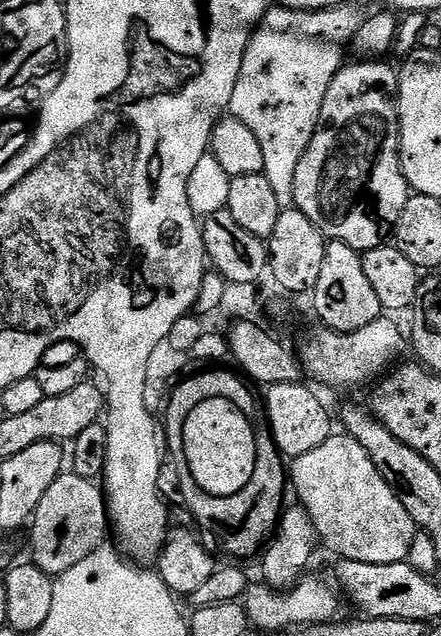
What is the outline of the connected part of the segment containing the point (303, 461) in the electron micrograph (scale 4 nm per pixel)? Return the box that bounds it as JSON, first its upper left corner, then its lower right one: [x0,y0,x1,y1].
[291,437,415,564]

